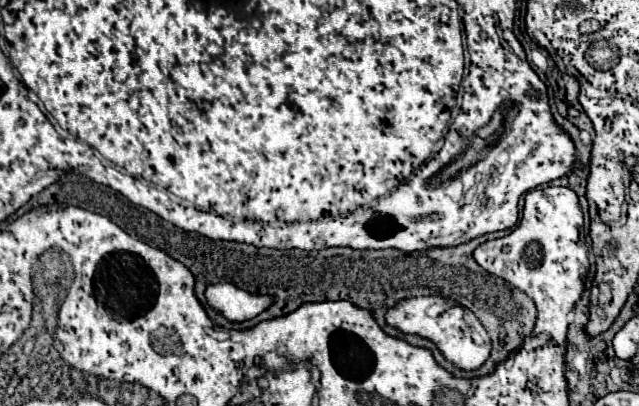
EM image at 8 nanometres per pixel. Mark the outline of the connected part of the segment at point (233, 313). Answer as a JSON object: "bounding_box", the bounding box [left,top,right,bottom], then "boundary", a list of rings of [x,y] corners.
{"bounding_box":[204,283,274,323],"boundary":[[[232,283],[208,285],[204,295],[208,305],[222,313],[230,323],[244,323],[248,319],[254,319],[274,303],[274,297],[270,295],[246,297],[246,291],[238,289]]]}

